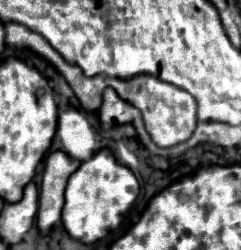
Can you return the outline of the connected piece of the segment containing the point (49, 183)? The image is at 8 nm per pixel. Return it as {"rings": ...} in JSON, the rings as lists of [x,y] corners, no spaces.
{"rings":[[[52,152],[46,158],[44,178],[40,186],[40,200],[38,200],[38,216],[36,226],[40,234],[46,234],[62,214],[64,206],[64,188],[70,178],[70,174],[80,166],[74,158],[68,158],[64,152]]]}

